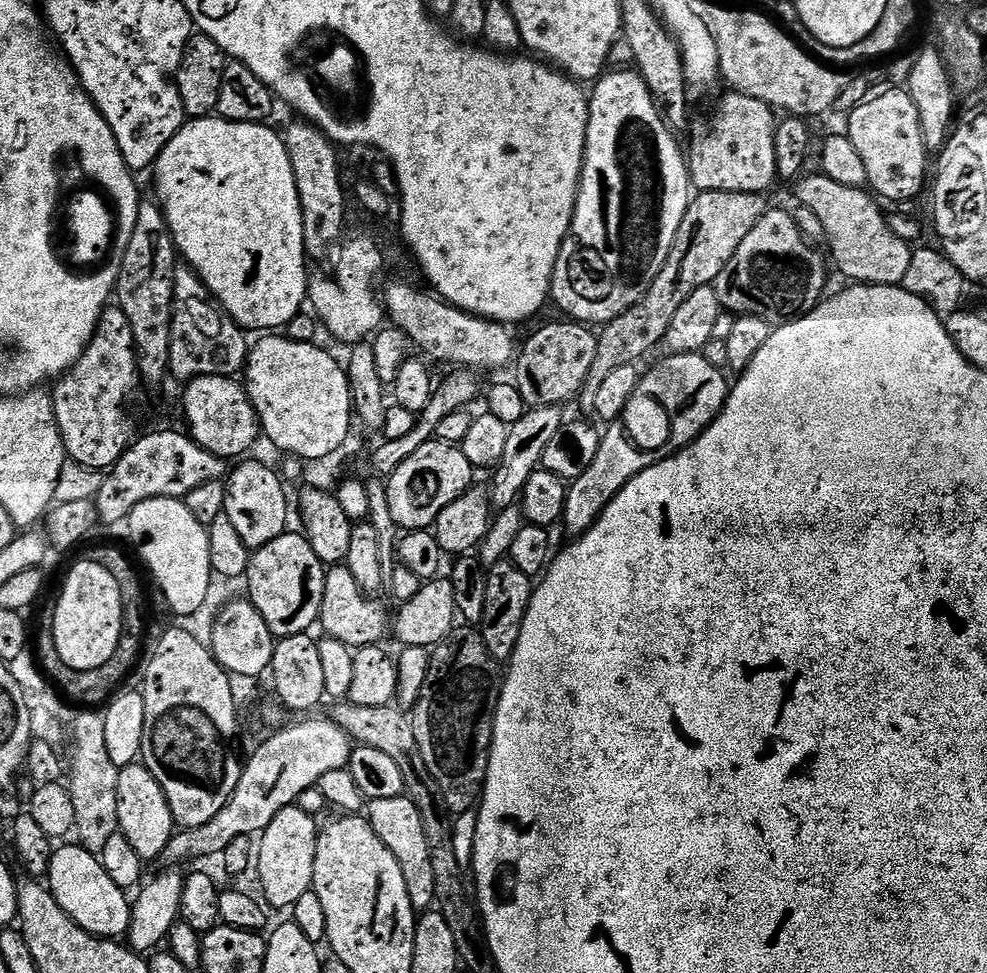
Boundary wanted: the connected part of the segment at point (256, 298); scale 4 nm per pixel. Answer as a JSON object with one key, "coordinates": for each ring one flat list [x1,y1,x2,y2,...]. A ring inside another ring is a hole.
{"coordinates":[[213,114,203,119,189,119,170,138,166,150,156,160,154,173,156,172,156,192,159,203,164,210,164,217,172,231,172,240,176,243,177,253,182,257,183,263,189,268,193,268,202,278,202,282,212,291,212,296,216,299,221,308,227,310,234,323,240,325,245,330,253,328,256,334,264,334,269,330,284,330,296,315,302,312,308,300,308,282,310,277,310,260,305,255,303,244,303,222,302,206,299,202,298,186,295,185,294,170,291,169,290,154,287,153,285,137,280,132,268,128,267,123,263,124,243,124,233,120,221,120,219,115]]}

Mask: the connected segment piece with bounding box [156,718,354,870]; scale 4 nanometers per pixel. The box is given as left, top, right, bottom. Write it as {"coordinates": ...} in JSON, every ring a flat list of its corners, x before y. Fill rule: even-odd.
{"coordinates":[[304,718,301,724,292,724,289,728,281,727,279,730,281,732,276,732,273,734,269,740,264,740,256,749,252,752,252,757,247,757,246,763,244,764,244,773,242,778,238,782,238,786,234,790,234,794,230,798,230,802,226,802,226,806,222,806,222,810,218,814,214,814,214,818,210,818,210,822,206,822,206,826,194,827,188,829,181,829,176,833,173,833,170,842,166,844,166,849,162,850,162,854,159,855,158,860,156,861,157,867,162,870,172,870,180,866,180,863,188,861,190,858,204,858,206,856,216,856,218,857,221,854,224,854,227,848,230,846,230,842,234,838,242,838,243,836,255,837,257,834,263,833,264,829,270,826,270,822,274,821,274,818,277,817,280,810,284,810,287,807,295,805,299,796,303,791,310,790,311,788,316,787,316,784,322,778,322,774,330,774,330,770,338,770,339,768,348,768,349,760,354,749,353,741,348,737,348,735,341,730,341,728,336,725,336,723,330,718,324,718,324,720,308,720,312,718]]}

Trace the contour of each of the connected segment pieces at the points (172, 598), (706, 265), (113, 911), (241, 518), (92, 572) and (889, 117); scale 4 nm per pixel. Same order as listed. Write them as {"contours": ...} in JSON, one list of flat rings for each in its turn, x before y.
{"contours":[[[154,497,153,500,134,506,126,521,128,536,140,555,139,563,152,571,164,600,177,617,193,614,207,598,212,567,210,566,210,542,208,529,190,514,183,499]],[[708,191,697,193,689,201,675,235,674,246,650,290,630,310,603,325,597,335,593,365,578,397,578,405,586,412,585,415,595,413,599,387,606,382,611,371,619,366,639,363,639,359,652,348,660,346,669,332,671,319,682,303,696,290,715,283,718,274,734,256,734,251,768,211,765,199,767,197,763,193,757,192]],[[71,843,53,851,46,877,47,887,52,890,57,909,70,914,70,918,74,918,74,922,78,922,78,926,90,934,105,938,123,937,132,917,129,893,119,888,110,874,106,874,97,853,87,852,79,843]],[[245,459,243,462,245,464,240,464,237,468,233,467,231,471,229,471,226,477,226,506,224,507,224,513,226,514,226,518,230,518,231,524,235,526,238,530,238,534,242,537,242,542,246,542,246,546,249,550,255,550,257,548,261,548,262,546,266,546,266,542,274,542,274,538,278,538,283,532,289,531,290,524,288,524,288,492,284,487,286,487,285,481,282,479,281,473,279,471,276,472,272,468,267,468,264,464,259,464,256,460,248,460]],[[81,558,68,572,64,580,64,589,56,600,56,613,50,617,54,646,58,646,58,658,66,662,74,670,98,670,98,666,106,666,110,658,114,658,114,650,118,650,118,642,124,633,124,603,122,590,118,582,114,582,114,574,98,562]],[[892,86,889,89,889,92,884,92,881,96,873,95,866,99,847,114,846,134,850,142,854,142,854,150,858,150,858,155,866,166,867,187,880,198,885,196,888,200,912,200,924,184,924,167,928,164,930,153,924,146,922,122,918,118,918,106,914,106,914,98,903,87]]]}

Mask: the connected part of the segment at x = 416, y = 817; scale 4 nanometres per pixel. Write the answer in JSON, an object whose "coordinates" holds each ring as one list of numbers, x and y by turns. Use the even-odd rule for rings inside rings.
{"coordinates":[[406,794,392,798,369,799,366,804,368,825,382,838,386,850,394,854,394,862,402,869,402,878,406,878,406,894,410,894,410,902,417,913,423,914,436,904,436,887,434,886,434,869,430,863,430,846,426,846,426,830,422,830,422,814,418,814,418,806]]}

